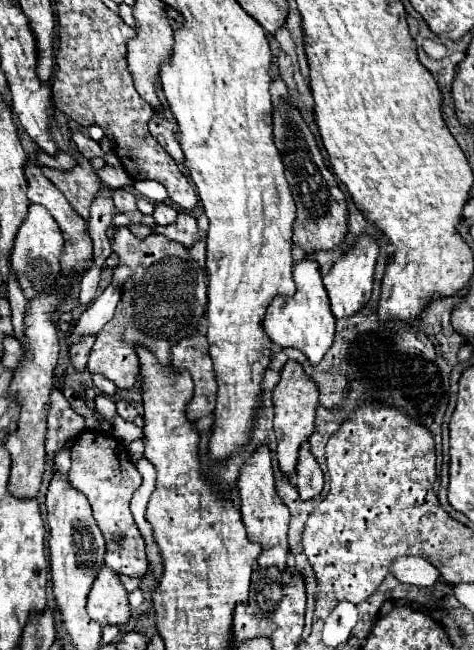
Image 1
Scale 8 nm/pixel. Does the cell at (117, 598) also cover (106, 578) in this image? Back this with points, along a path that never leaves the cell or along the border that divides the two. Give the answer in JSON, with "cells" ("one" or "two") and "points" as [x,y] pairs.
{"cells":"one","points":[[108,590]]}

